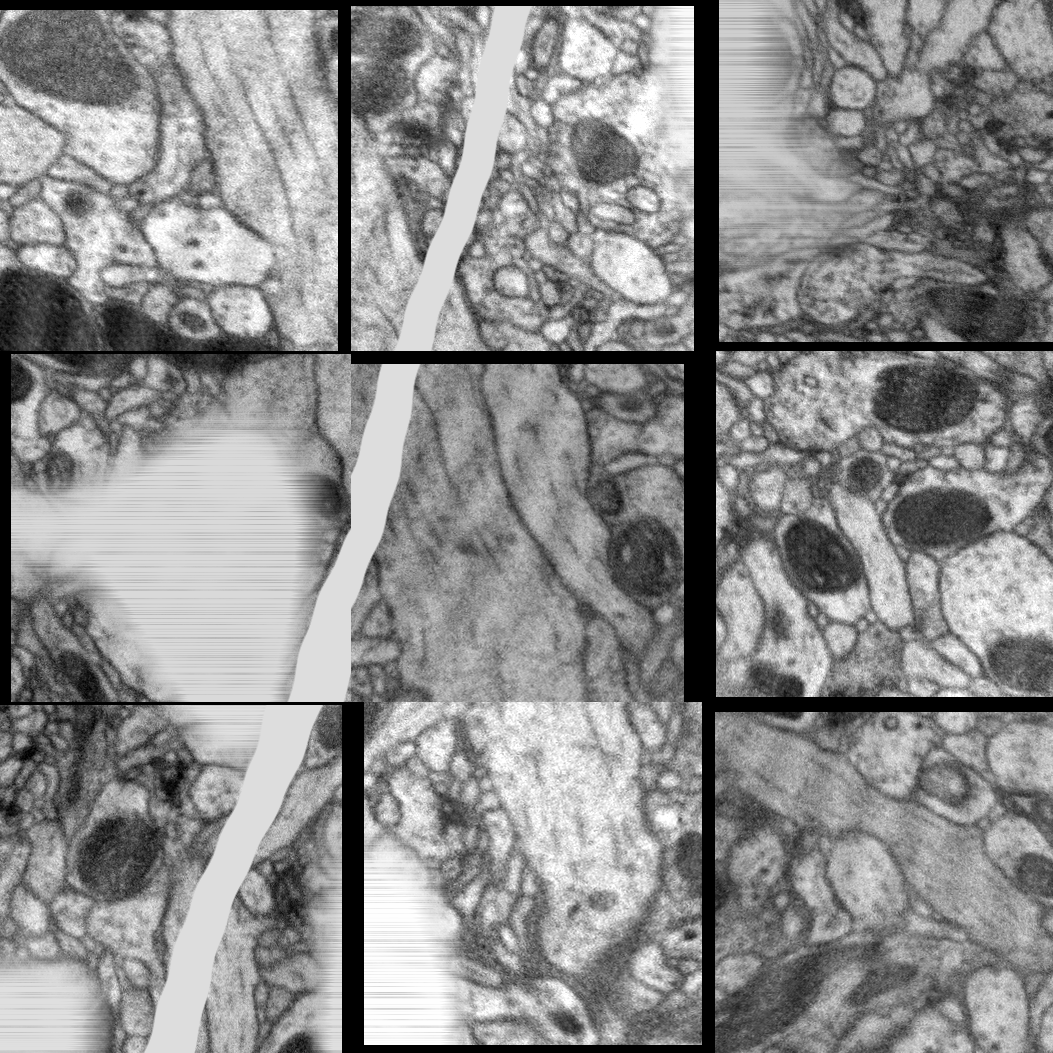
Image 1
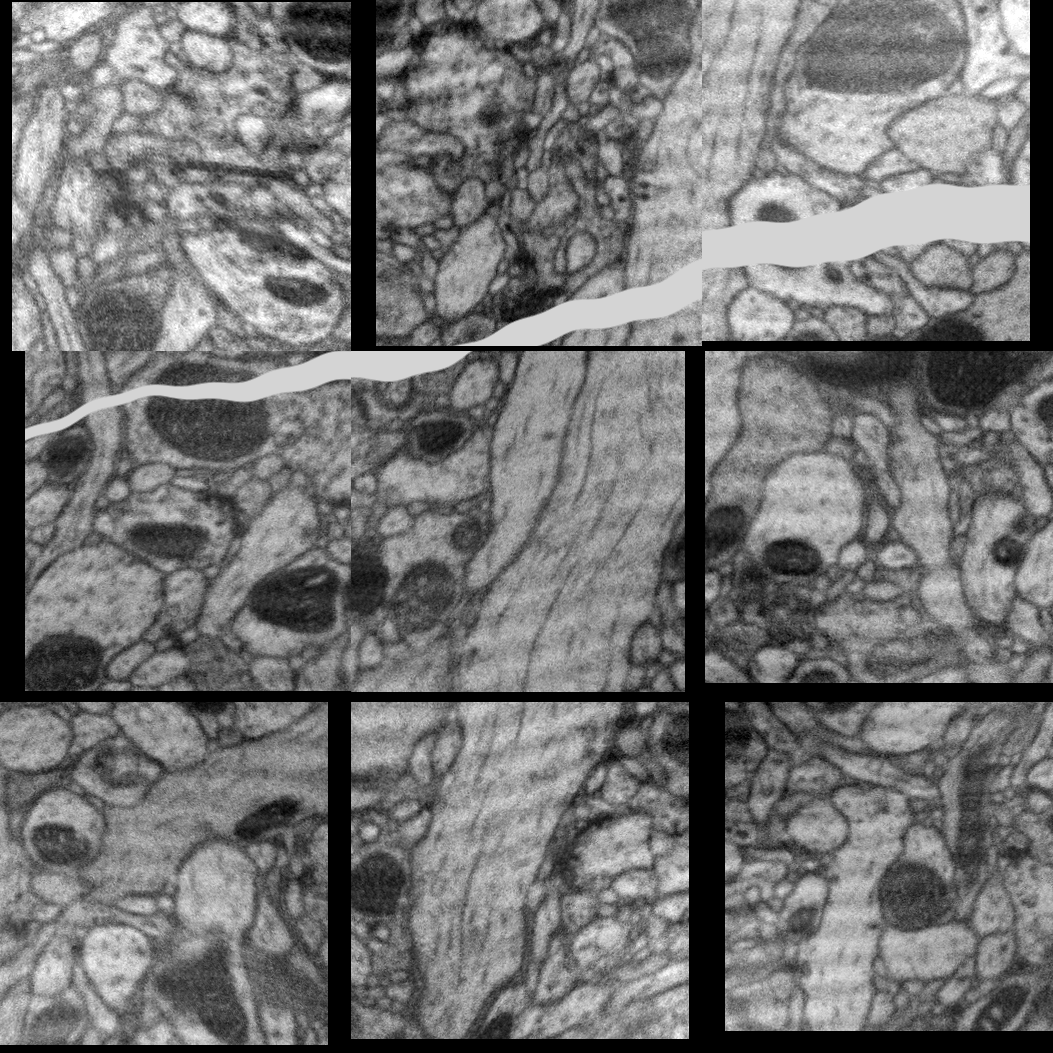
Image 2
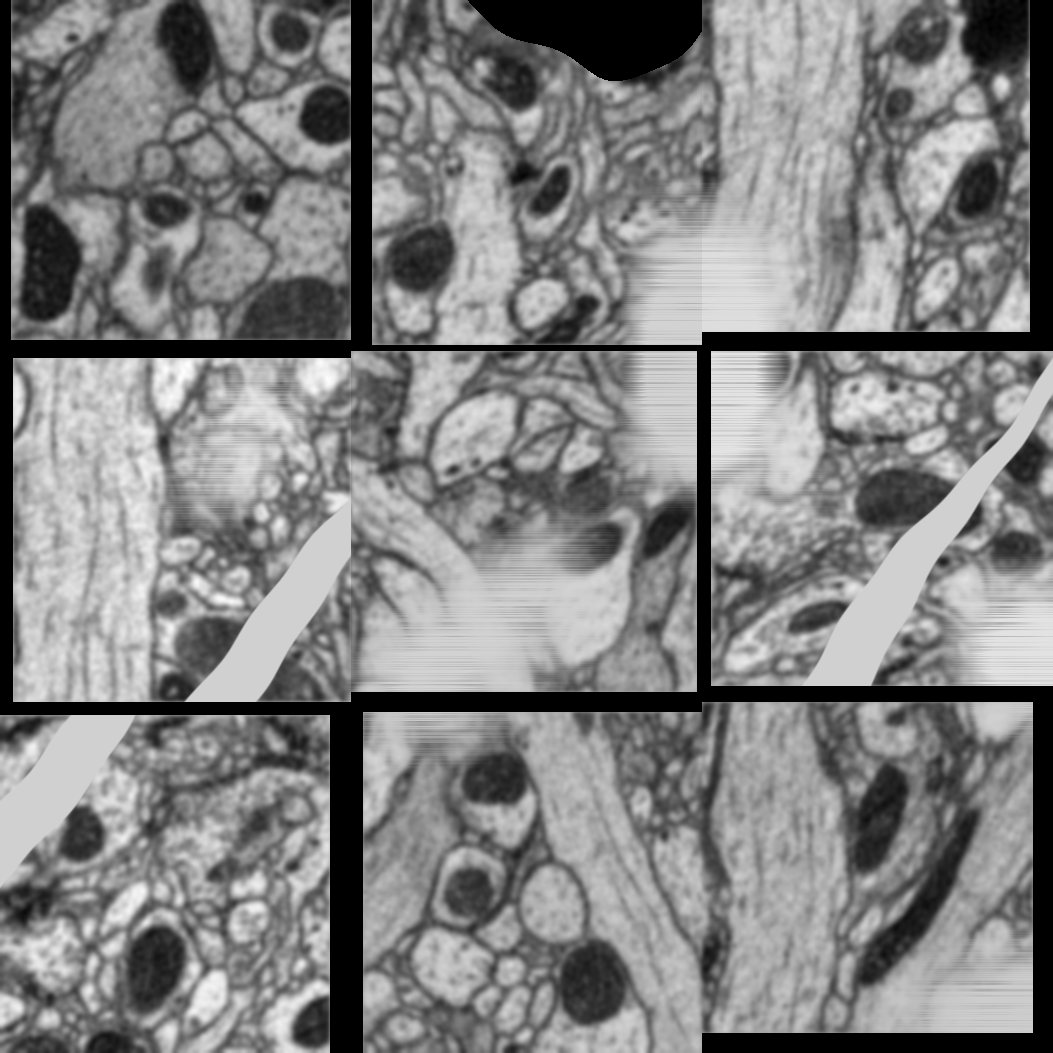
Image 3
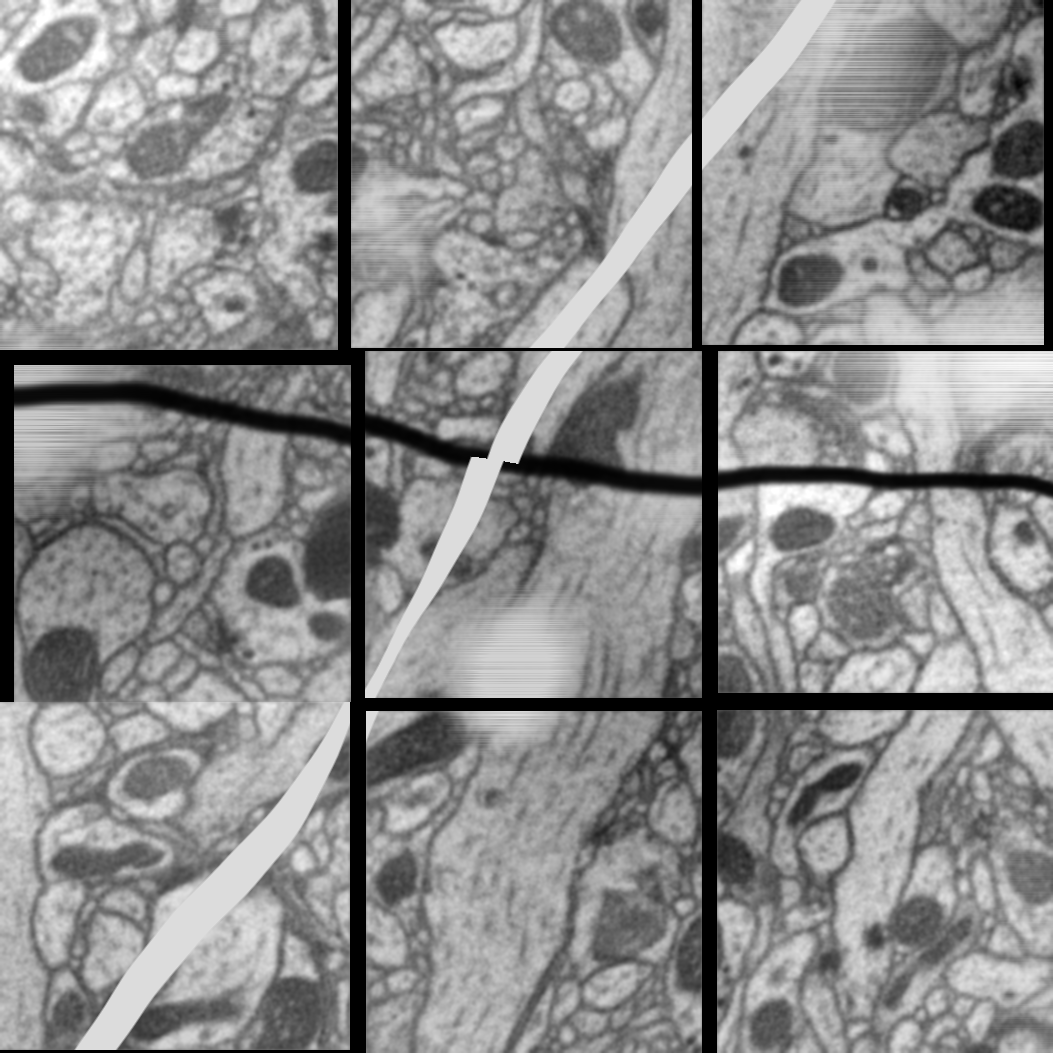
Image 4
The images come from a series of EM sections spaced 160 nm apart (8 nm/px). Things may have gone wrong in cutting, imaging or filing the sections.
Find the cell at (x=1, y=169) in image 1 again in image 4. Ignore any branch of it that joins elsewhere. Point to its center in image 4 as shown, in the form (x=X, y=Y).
(x=932, y=149)

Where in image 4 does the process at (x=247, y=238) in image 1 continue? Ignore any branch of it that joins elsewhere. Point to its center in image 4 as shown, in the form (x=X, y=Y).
(x=1018, y=188)

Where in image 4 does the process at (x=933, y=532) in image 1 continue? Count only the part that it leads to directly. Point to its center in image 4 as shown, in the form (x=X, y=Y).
(x=173, y=506)

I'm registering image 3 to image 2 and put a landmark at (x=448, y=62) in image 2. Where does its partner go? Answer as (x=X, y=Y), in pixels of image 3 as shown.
(x=50, y=954)

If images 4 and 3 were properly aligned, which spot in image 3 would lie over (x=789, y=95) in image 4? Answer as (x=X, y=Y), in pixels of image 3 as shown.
(x=45, y=639)

